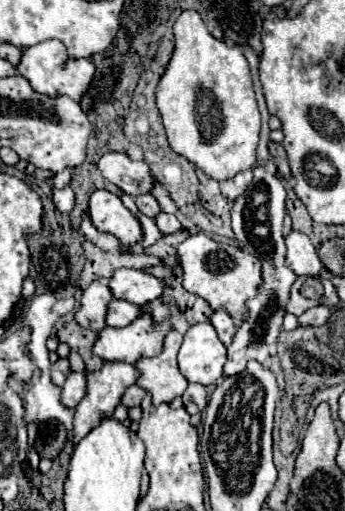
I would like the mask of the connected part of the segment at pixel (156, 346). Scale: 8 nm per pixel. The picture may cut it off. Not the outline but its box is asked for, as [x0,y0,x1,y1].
[92,316,170,364]

